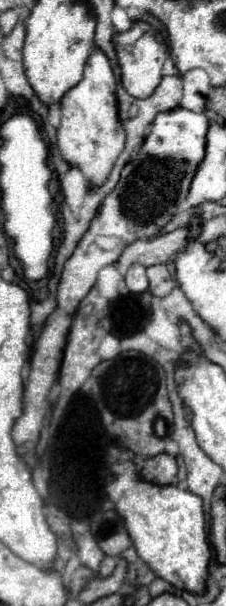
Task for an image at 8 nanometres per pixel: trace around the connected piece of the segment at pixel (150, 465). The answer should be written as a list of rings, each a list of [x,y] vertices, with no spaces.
[[[157,454],[147,458],[141,466],[141,478],[155,484],[173,484],[177,476],[177,460],[173,454]]]

